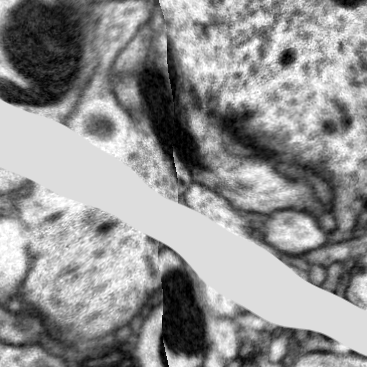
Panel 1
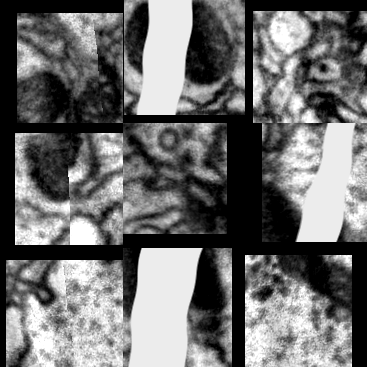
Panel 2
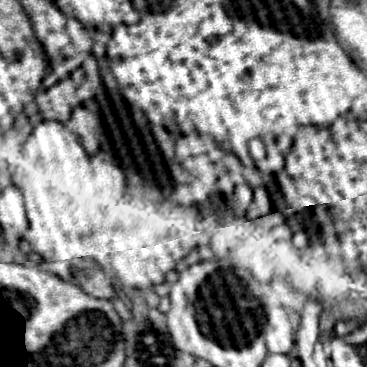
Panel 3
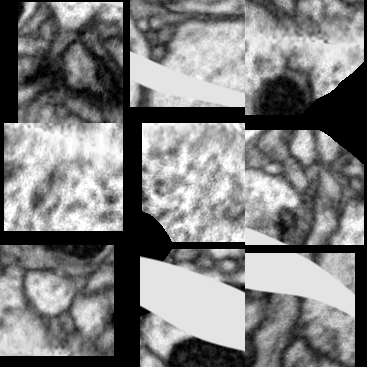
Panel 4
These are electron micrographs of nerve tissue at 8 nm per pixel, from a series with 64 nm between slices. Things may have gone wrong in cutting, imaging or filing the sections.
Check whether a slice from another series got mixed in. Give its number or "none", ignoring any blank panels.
none

